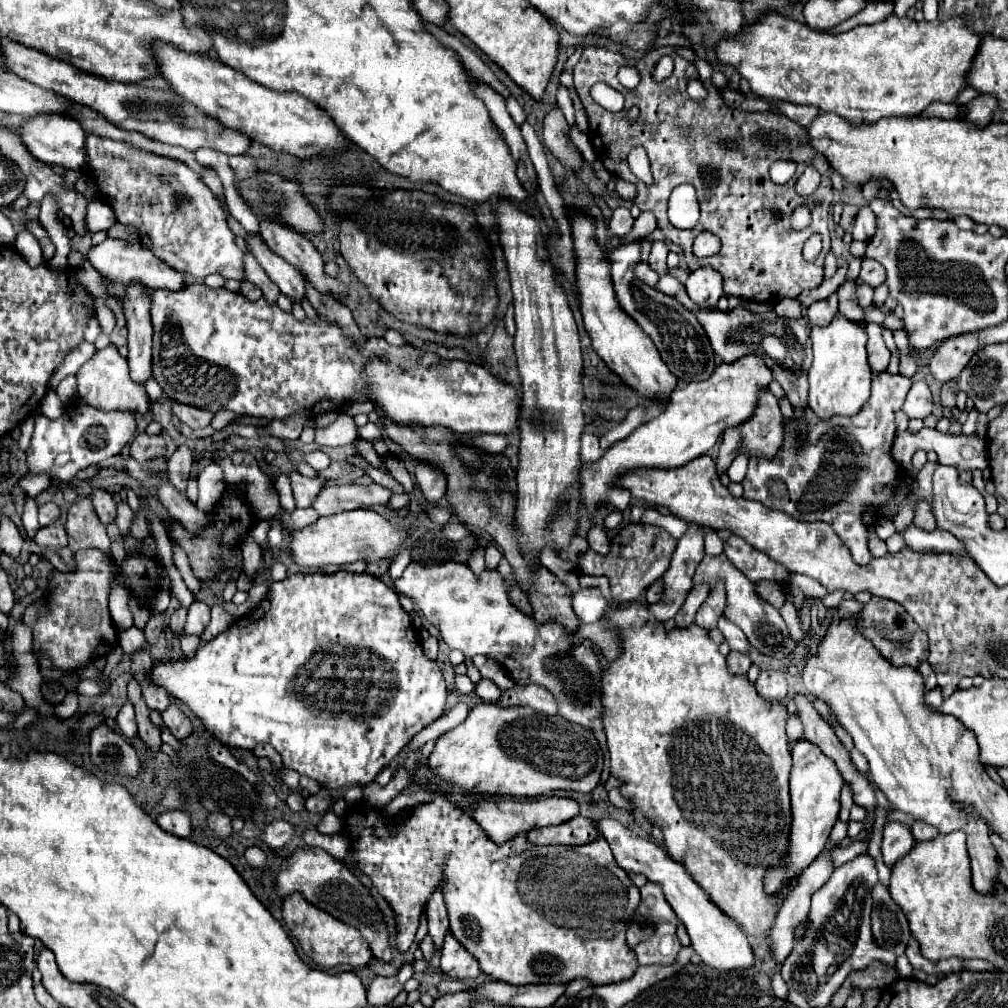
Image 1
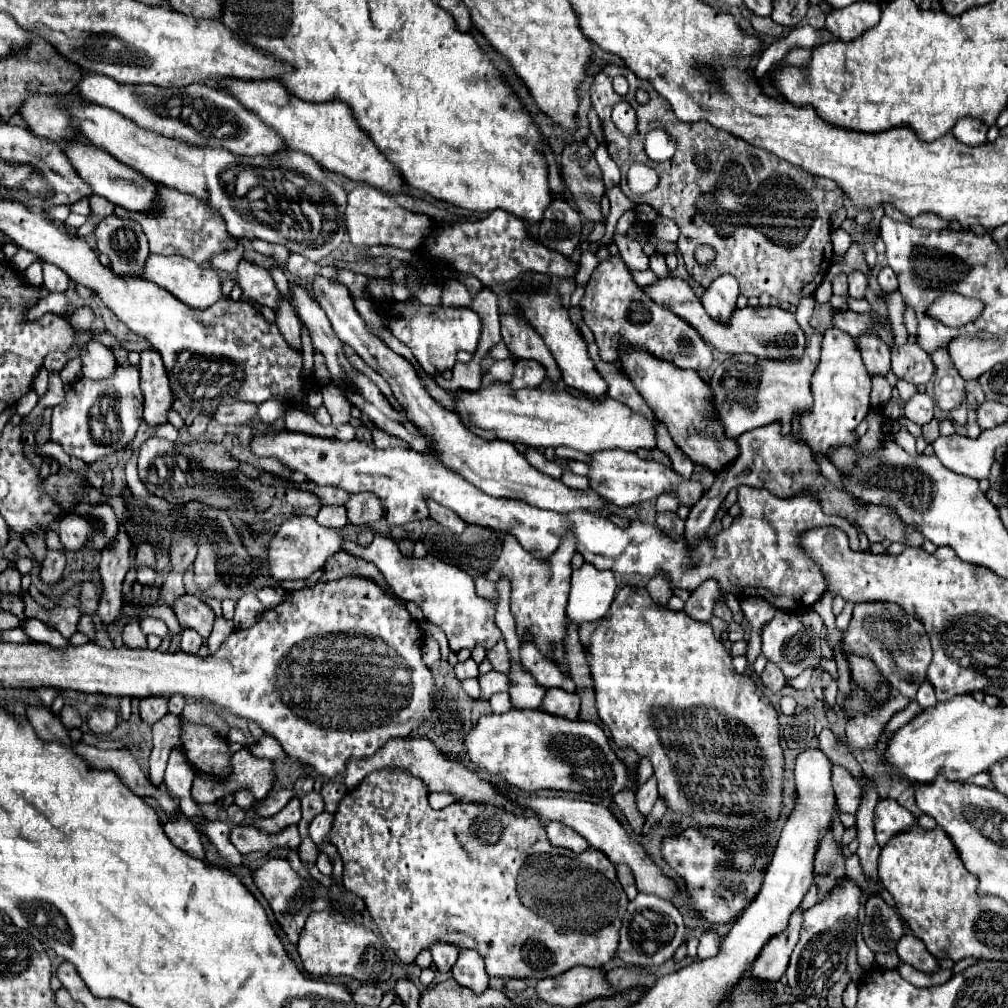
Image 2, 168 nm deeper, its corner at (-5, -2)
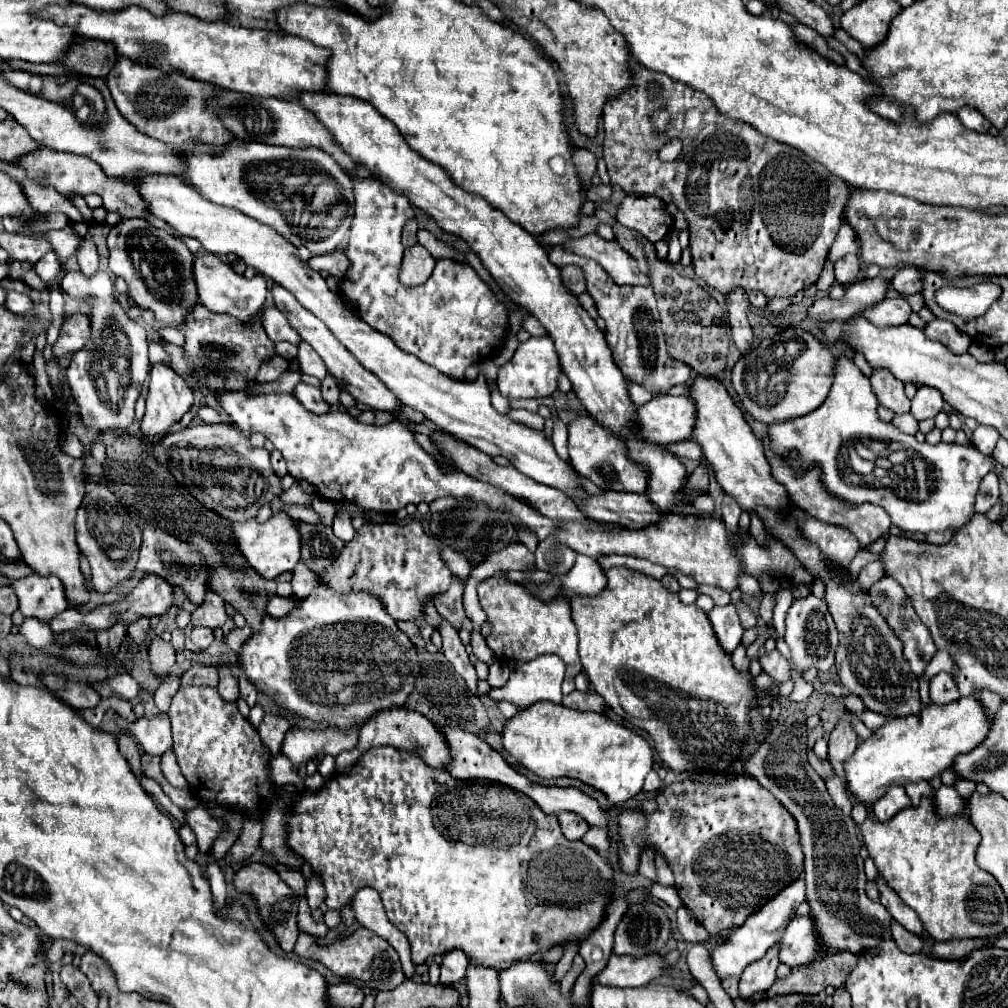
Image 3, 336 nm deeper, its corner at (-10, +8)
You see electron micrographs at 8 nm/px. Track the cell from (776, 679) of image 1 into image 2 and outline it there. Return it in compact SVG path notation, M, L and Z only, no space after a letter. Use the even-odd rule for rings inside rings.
M767 663L767 667L761 673L761 681L763 681L763 687L767 687L773 693L779 693L787 683L781 669L777 665L773 665L773 663Z

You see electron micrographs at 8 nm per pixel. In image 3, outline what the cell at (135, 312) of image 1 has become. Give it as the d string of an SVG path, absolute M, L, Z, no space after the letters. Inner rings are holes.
M162 363L154 365L152 373L150 373L150 381L148 381L146 413L140 421L142 435L150 443L160 443L160 439L164 439L164 435L168 435L172 431L172 425L178 423L186 411L190 411L192 403L194 403L194 397L192 397L192 391L188 389L188 385L184 383L184 379L168 365L162 365Z

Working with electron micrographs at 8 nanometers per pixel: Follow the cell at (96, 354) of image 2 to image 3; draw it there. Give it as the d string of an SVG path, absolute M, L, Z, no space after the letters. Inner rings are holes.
M80 313L66 315L64 323L60 327L58 341L54 343L54 349L52 349L54 357L64 357L68 353L82 349L84 343L88 341L88 337L90 337L88 315L80 315Z

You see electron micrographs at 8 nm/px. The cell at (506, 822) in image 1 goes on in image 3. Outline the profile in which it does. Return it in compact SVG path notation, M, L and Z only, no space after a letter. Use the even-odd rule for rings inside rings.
M394 707L392 711L380 711L380 715L374 715L372 719L368 719L368 723L364 723L364 727L360 729L360 741L358 741L356 749L342 751L336 757L336 771L344 771L344 769L352 767L364 751L368 751L370 747L378 747L378 745L392 745L402 751L418 753L430 767L446 767L448 769L452 763L450 749L444 743L442 733L434 727L432 721L428 721L424 715L420 715L408 707Z

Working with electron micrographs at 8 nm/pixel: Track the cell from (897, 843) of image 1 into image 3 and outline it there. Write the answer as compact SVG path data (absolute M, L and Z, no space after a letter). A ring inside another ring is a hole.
M888 787L888 791L872 805L872 811L878 821L888 821L888 819L892 819L894 813L898 813L900 809L906 809L910 805L912 803L910 803L904 787Z

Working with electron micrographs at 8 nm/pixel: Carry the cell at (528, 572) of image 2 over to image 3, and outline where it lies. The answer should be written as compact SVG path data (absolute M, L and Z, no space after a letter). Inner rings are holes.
M500 575L478 583L476 591L480 605L486 611L486 621L492 625L486 643L494 651L494 655L504 663L526 663L540 655L554 653L566 665L566 677L562 685L564 693L568 695L570 691L574 691L574 677L582 671L582 667L578 657L576 625L570 617L570 605L564 599L542 603L540 599L532 597L522 585L508 583Z

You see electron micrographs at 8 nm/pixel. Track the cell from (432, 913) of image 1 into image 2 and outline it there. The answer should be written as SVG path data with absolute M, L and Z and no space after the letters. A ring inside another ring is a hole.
M435 941L435 945L431 947L433 953L433 963L439 971L449 971L459 955L459 949L455 945L447 945L443 941Z

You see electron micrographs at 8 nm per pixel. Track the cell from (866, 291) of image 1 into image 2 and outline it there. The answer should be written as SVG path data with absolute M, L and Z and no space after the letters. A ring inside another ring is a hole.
M851 273L849 275L849 297L863 299L867 293L867 277L863 273Z

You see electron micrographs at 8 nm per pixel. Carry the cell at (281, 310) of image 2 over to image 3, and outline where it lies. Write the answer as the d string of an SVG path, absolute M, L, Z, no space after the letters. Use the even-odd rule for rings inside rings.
M300 343L298 363L300 363L300 371L306 375L314 375L318 379L324 379L328 373L324 367L324 361L320 359L320 355L316 355L316 351L312 351L312 347L308 347L308 343Z

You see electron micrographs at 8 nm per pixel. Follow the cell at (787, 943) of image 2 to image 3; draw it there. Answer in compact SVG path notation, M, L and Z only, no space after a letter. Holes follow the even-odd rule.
M770 947L768 953L758 959L756 963L748 965L742 973L740 979L740 995L742 997L750 997L752 993L758 991L768 991L768 987L772 987L772 983L776 981L776 967L778 967L778 947Z

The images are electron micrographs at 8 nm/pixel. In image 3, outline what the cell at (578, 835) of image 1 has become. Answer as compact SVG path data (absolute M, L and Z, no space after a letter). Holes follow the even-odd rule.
M568 811L558 813L558 819L560 819L562 833L564 833L570 841L580 841L580 839L584 837L584 833L590 829L590 825L588 825L580 815L572 815L572 813L568 813Z

